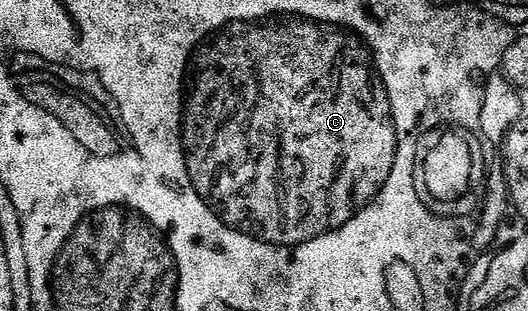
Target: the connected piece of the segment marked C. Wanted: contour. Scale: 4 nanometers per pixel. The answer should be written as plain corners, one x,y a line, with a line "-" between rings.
281,21
278,23
281,23
278,27
269,27
273,25
245,25
240,29
229,29
216,37
210,38
196,52
195,71
197,67
197,76
194,79
192,76
191,90
188,92
185,104
183,142
185,145
187,169
193,182
193,195
197,195
197,199
201,199
201,207
205,207
205,211
209,211
209,215
213,215
213,219
217,219
217,223
221,223
221,227
225,227
225,231
233,231
233,235
241,235
241,239
249,239
249,243
257,243
257,235
265,235
265,227
269,227
269,223
261,223
261,219
269,219
269,207
273,207
273,203
269,203
269,195
273,195
273,191
269,191
269,187
309,187
309,191
317,191
317,195
321,195
321,191
325,191
325,195
337,195
337,187
381,187
387,185
387,177
391,177
391,169
395,165
395,157
397,156
397,130
395,129
389,94
385,88
385,82
382,81
377,73
376,66
371,58
371,52
364,42
358,36
344,29
312,21

